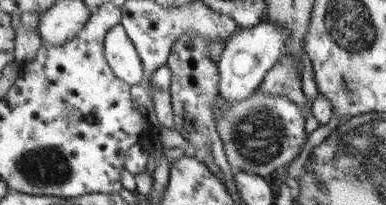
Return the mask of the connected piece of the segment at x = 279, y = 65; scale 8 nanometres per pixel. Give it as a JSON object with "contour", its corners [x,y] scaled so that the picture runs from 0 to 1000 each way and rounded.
{"contour":[[[736,278],[720,298],[684,371],[668,429],[699,463],[736,463],[767,498],[795,585],[798,527],[790,522],[793,468],[782,444],[782,366],[772,346],[772,298],[762,278]]]}

